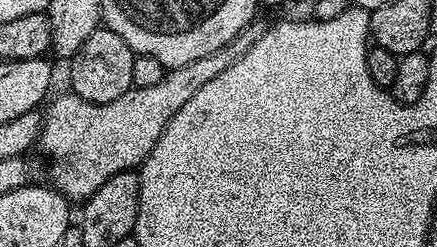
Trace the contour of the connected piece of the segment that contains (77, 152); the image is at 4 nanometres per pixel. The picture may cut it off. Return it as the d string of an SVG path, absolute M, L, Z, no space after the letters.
M251 21L248 27L244 27L244 31L240 31L240 35L236 35L236 39L232 39L232 43L220 47L220 51L212 51L212 55L203 55L196 59L196 63L184 63L184 67L167 69L160 83L139 89L131 87L124 95L120 95L120 99L112 99L112 103L97 105L88 99L80 99L72 91L60 94L54 102L51 100L45 106L42 133L38 136L38 145L43 153L41 156L50 160L49 184L64 194L67 201L85 203L96 191L100 191L100 187L104 187L104 183L108 183L108 179L112 179L112 175L137 170L152 151L152 147L156 147L172 115L176 115L176 111L180 111L180 107L184 107L184 103L188 103L188 99L192 99L192 95L196 95L196 91L200 91L204 83L209 83L211 79L216 79L216 75L228 71L228 67L232 67L236 59L240 59L262 38L264 25L261 25L260 21Z

